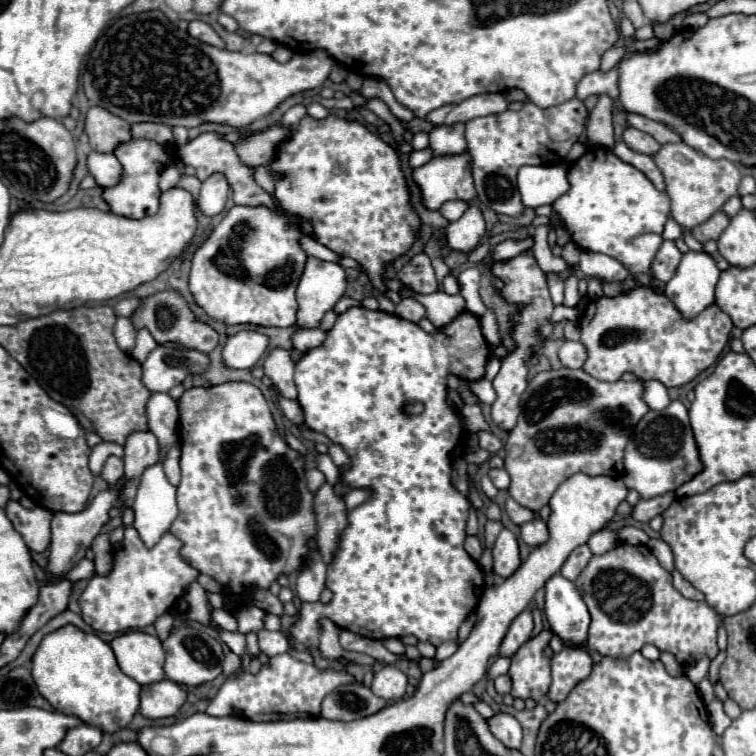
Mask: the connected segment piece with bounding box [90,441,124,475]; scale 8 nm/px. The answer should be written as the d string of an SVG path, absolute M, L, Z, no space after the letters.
M104 441L100 445L96 445L92 449L92 453L90 453L90 471L94 475L98 475L102 471L102 465L108 459L108 455L116 455L116 457L122 459L124 457L124 449L120 445L116 445L116 443L104 443Z

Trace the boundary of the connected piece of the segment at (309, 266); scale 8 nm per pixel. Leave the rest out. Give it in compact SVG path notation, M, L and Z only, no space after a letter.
M308 257L304 275L300 277L300 285L296 291L298 299L296 327L318 329L326 311L334 309L344 291L346 277L340 265Z

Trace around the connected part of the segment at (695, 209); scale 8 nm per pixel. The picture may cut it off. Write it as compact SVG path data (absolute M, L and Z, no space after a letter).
M668 143L662 145L662 149L654 155L656 165L664 173L666 179L666 193L672 201L672 217L684 227L694 229L696 225L702 225L712 217L712 213L720 211L724 203L736 195L736 189L740 185L740 171L738 167L728 159L710 159L686 143Z

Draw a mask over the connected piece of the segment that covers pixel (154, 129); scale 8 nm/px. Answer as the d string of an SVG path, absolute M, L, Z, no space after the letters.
M134 123L132 125L132 137L134 139L154 139L158 143L174 143L172 129L162 123Z

